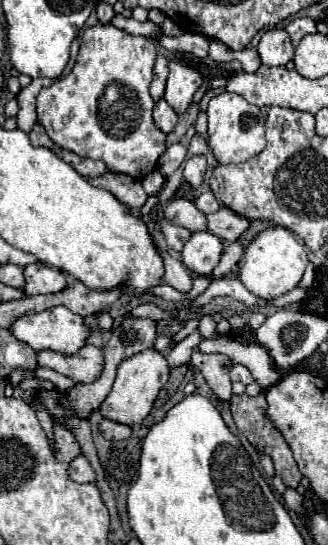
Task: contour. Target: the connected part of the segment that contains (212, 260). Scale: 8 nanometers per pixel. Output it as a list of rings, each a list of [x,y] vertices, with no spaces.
[[[193,232],[181,250],[181,262],[195,274],[211,274],[219,264],[223,240],[211,232]]]

